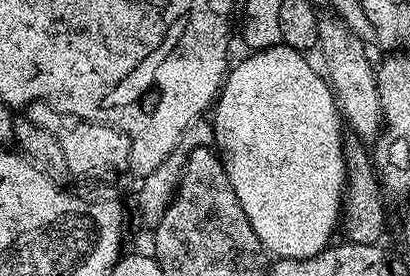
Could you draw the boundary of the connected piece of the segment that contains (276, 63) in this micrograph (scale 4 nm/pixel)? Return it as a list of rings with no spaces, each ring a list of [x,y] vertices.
[[[281,43],[272,48],[252,51],[251,56],[247,56],[239,65],[232,67],[226,73],[223,87],[220,88],[218,97],[213,105],[215,112],[215,126],[213,125],[214,147],[217,149],[219,159],[223,162],[225,174],[229,174],[229,182],[233,186],[233,194],[237,194],[237,202],[241,202],[241,210],[245,210],[245,218],[249,218],[249,226],[257,234],[257,238],[263,243],[268,253],[275,258],[283,258],[287,252],[287,212],[291,212],[291,248],[296,257],[300,260],[313,258],[321,254],[332,243],[331,235],[335,232],[335,227],[341,224],[341,213],[344,211],[344,193],[347,190],[347,160],[344,156],[345,124],[341,119],[339,105],[332,92],[330,83],[325,79],[324,73],[319,72],[307,61],[308,57],[302,52],[293,50],[288,44]]]

